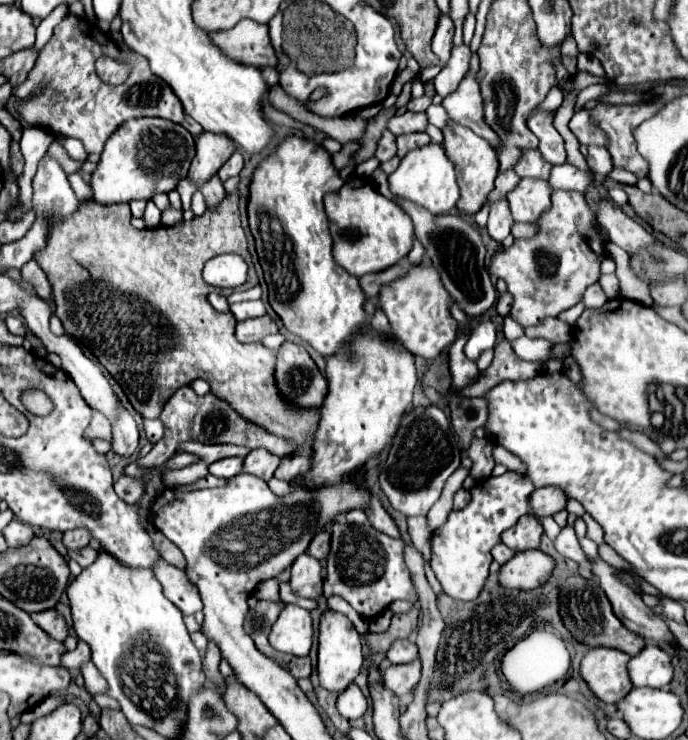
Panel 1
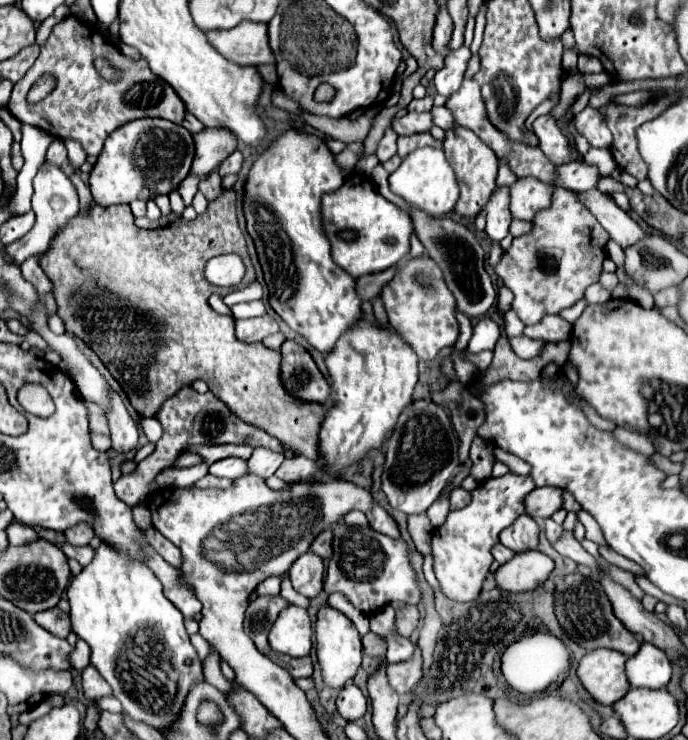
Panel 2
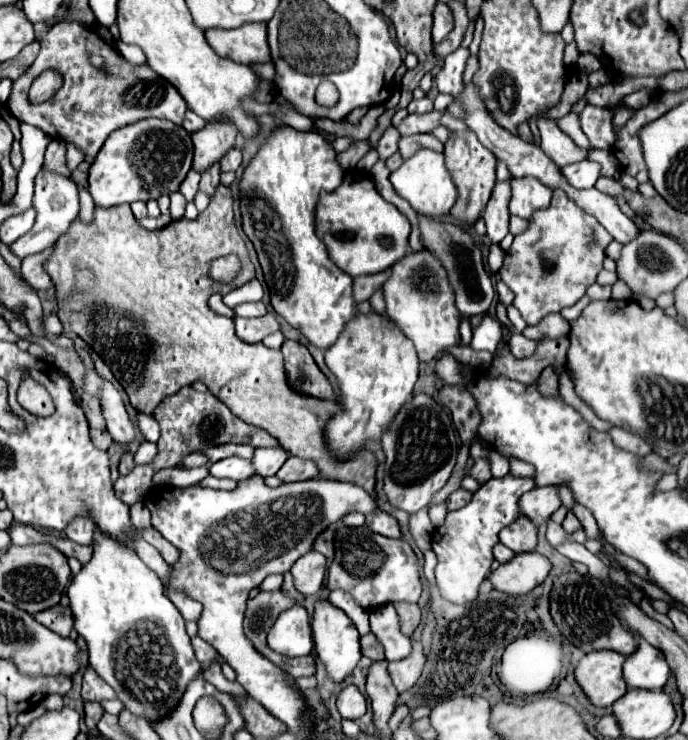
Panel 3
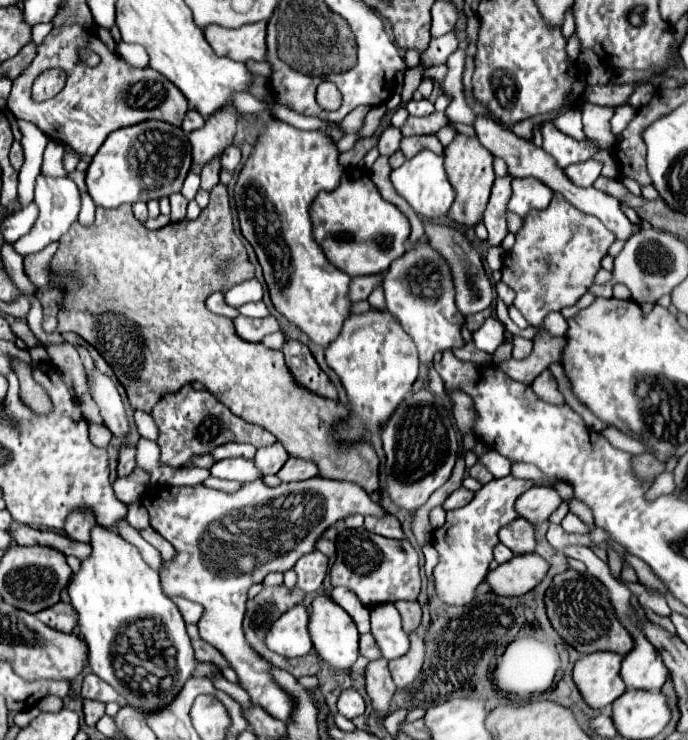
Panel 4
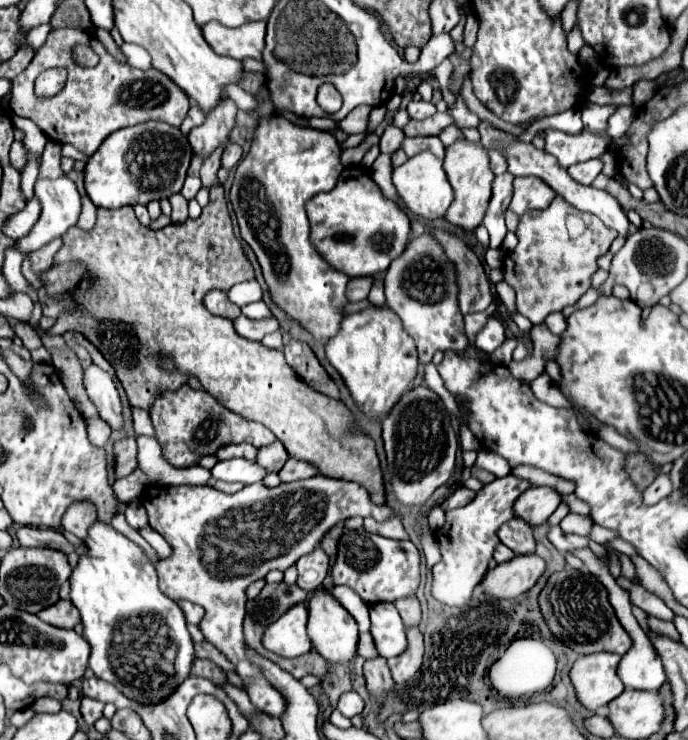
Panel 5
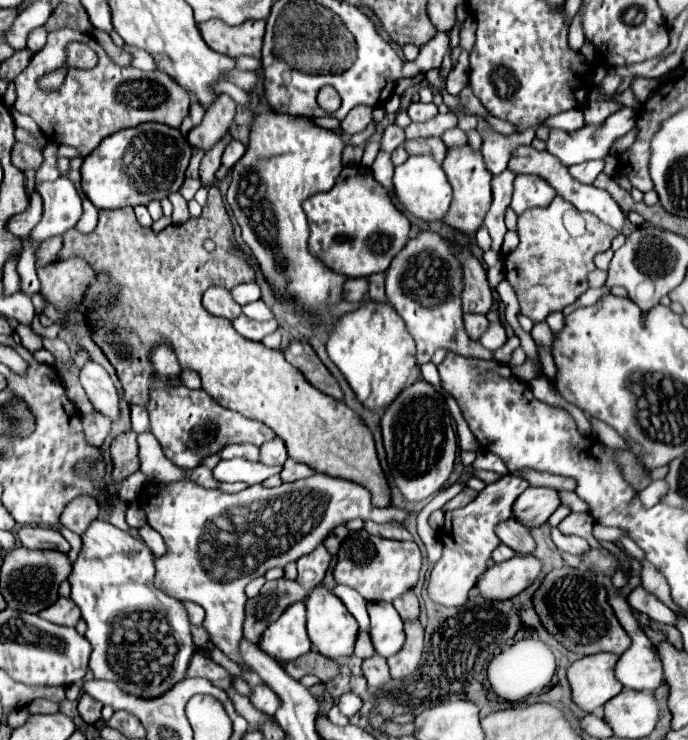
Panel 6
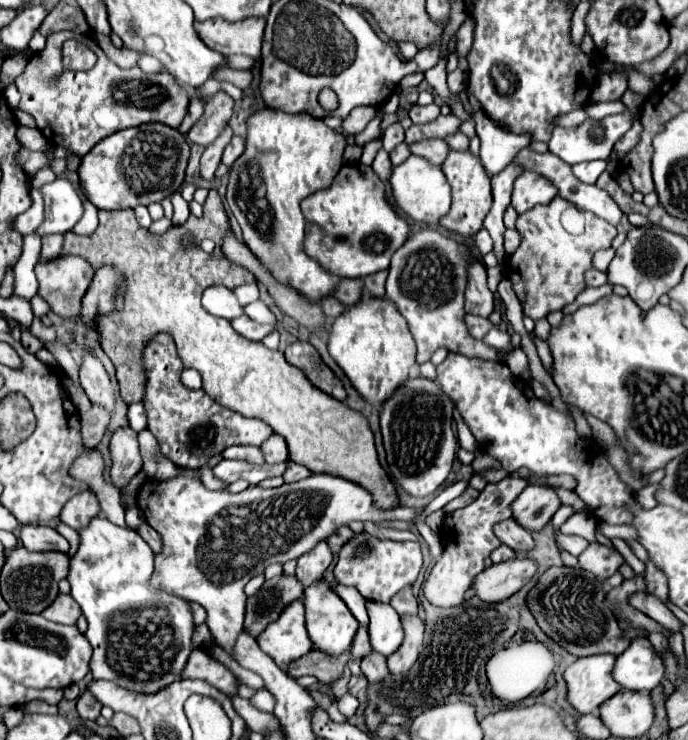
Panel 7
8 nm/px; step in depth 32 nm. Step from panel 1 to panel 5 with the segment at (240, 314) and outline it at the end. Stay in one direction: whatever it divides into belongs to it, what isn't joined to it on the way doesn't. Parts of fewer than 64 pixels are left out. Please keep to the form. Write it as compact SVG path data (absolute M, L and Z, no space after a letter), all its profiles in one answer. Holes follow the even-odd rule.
M260 300L260 302L252 302L252 304L246 304L242 308L242 314L248 316L248 318L254 318L254 320L264 320L264 318L270 318L272 312L268 310L268 306Z

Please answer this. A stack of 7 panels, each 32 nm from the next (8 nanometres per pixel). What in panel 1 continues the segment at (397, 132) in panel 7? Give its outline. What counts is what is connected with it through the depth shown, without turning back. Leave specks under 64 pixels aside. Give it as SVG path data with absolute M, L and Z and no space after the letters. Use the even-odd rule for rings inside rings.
M384 130L382 138L380 138L380 142L378 142L376 158L378 158L380 162L386 162L386 160L390 160L394 154L396 154L396 136L394 136L392 132Z

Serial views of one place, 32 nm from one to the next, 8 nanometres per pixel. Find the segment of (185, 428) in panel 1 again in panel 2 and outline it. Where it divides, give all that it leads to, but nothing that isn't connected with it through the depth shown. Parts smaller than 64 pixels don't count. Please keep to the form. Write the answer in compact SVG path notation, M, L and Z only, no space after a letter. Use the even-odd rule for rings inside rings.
M184 386L182 390L178 390L174 396L170 396L162 408L156 414L156 420L162 424L162 438L156 442L156 450L152 456L148 456L144 462L140 462L136 466L136 470L132 474L120 476L118 482L114 482L114 490L116 496L126 502L128 506L134 506L138 502L142 502L148 496L148 488L154 480L154 476L164 470L174 466L174 462L178 460L180 454L184 454L188 450L188 446L212 446L212 444L248 444L252 448L264 446L264 448L272 448L276 452L286 452L284 446L280 446L280 440L272 438L268 432L246 424L244 420L240 420L238 416L234 416L230 412L230 408L218 400L212 392L206 394L198 394L192 386Z

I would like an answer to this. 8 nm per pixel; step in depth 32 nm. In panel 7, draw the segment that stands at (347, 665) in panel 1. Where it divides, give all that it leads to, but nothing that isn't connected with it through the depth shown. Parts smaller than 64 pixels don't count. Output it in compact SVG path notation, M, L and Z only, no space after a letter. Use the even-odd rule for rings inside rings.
M316 580L308 588L304 588L302 602L306 606L306 628L308 628L308 634L310 634L310 640L314 642L314 646L318 650L334 654L334 656L348 652L352 638L358 630L358 620L352 616L352 612L348 612L348 606L336 596L336 592L330 588L330 584L326 580Z

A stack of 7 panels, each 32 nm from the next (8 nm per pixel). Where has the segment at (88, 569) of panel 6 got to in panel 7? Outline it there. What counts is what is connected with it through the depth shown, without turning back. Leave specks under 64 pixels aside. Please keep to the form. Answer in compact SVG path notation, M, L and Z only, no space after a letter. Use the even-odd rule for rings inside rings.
M94 516L86 528L78 530L78 534L80 546L78 552L70 558L68 582L72 586L72 598L80 604L82 614L88 620L86 638L94 646L90 660L94 678L116 682L118 686L134 692L158 692L174 680L180 680L180 672L184 670L192 650L190 638L194 632L194 618L190 602L164 590L156 590L148 584L154 568L154 552L138 532L116 526L104 516Z

